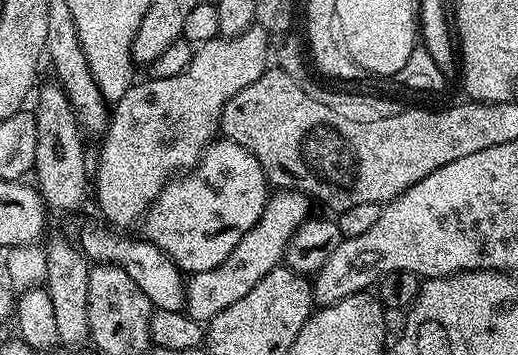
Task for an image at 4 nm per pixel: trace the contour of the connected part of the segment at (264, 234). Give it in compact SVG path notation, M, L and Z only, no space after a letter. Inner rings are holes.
M276 190L268 198L257 225L253 225L253 229L249 229L249 233L245 233L241 241L237 241L237 249L233 249L233 253L229 253L229 257L225 257L221 265L208 271L194 272L186 280L185 314L206 325L222 309L229 309L233 301L241 301L241 297L245 297L245 293L249 293L249 289L253 289L253 285L257 285L257 281L261 281L265 273L284 262L289 239L312 214L311 207L313 208L312 200L302 191Z

